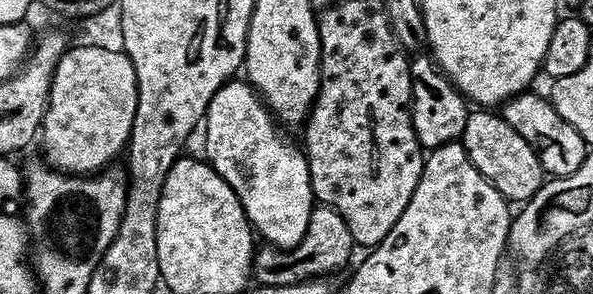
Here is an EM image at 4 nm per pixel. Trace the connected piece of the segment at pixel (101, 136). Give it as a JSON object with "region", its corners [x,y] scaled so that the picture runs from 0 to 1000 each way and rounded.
{"region":[[[135,146],[125,160],[113,163],[105,187],[89,248],[88,289],[83,303],[83,344],[78,357],[76,398],[67,435],[67,486],[74,500],[76,544],[96,578],[110,582],[113,592],[160,592],[170,585],[185,548],[207,524],[219,476],[223,412],[228,408],[229,344],[233,340],[233,279],[229,276],[228,228],[212,180],[201,163],[185,167],[182,153],[165,146]]]}

